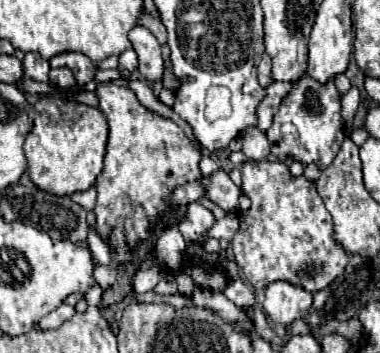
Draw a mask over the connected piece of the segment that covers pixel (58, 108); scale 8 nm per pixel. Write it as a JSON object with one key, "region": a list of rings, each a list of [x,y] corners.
{"region":[[[41,96],[33,108],[35,126],[23,144],[31,182],[37,188],[57,196],[69,196],[93,186],[95,178],[103,170],[103,156],[109,136],[107,120],[101,110],[55,96]]]}

